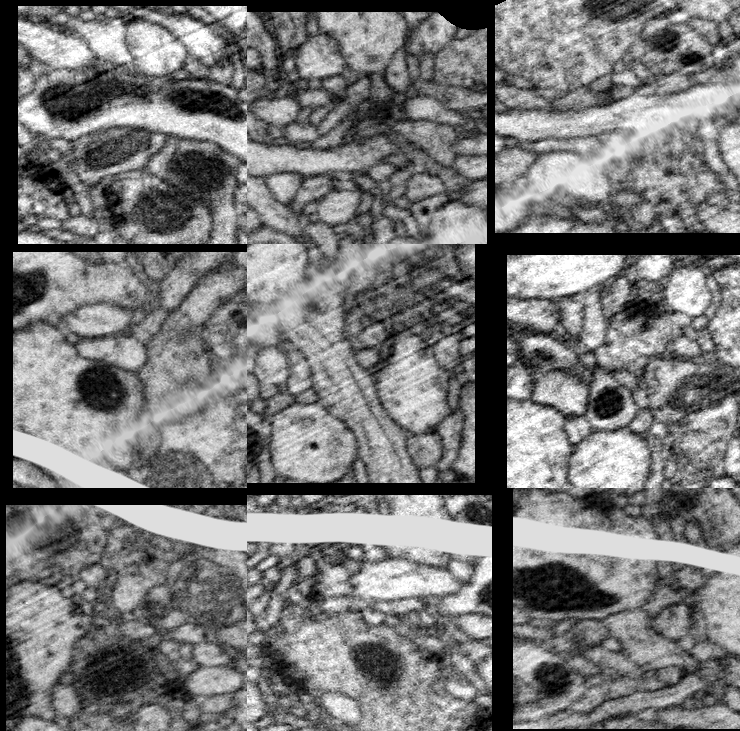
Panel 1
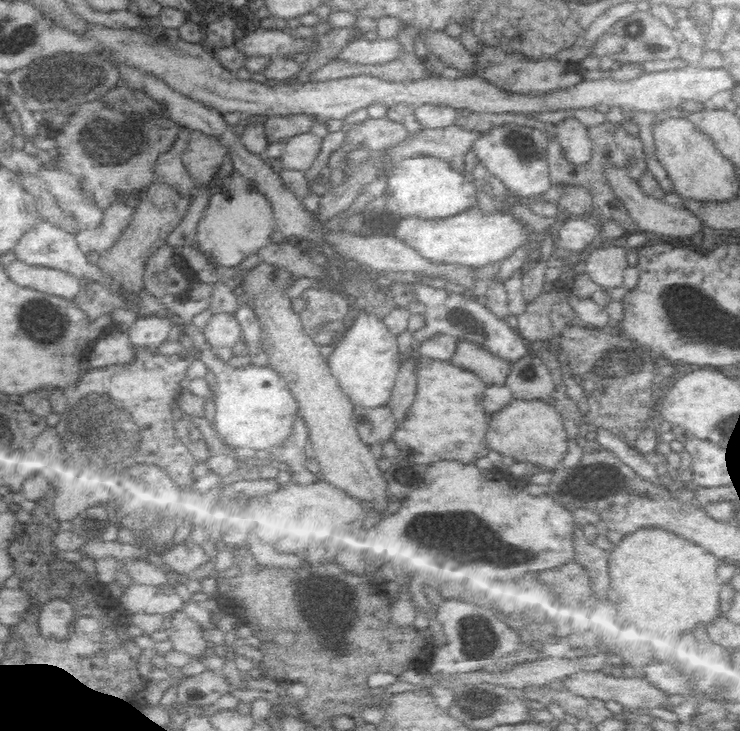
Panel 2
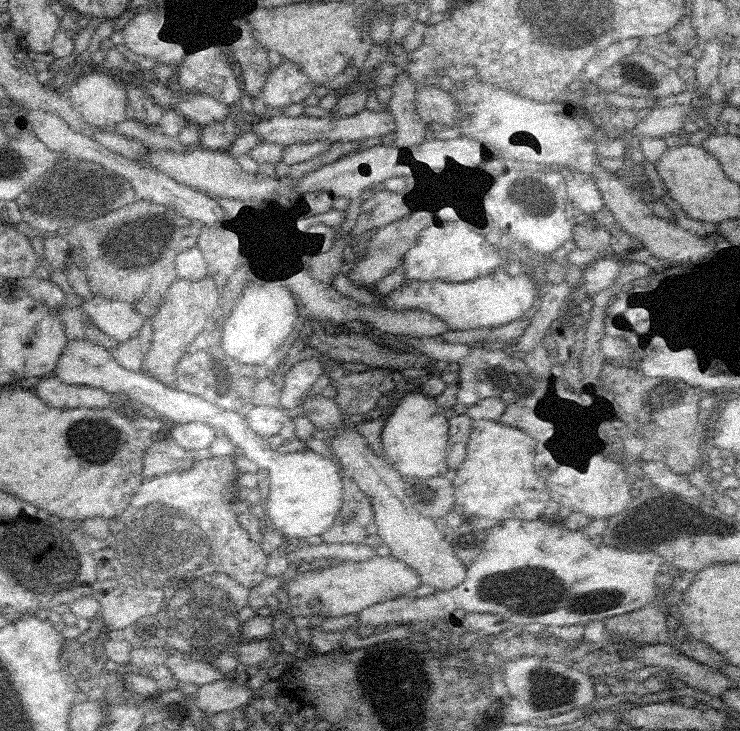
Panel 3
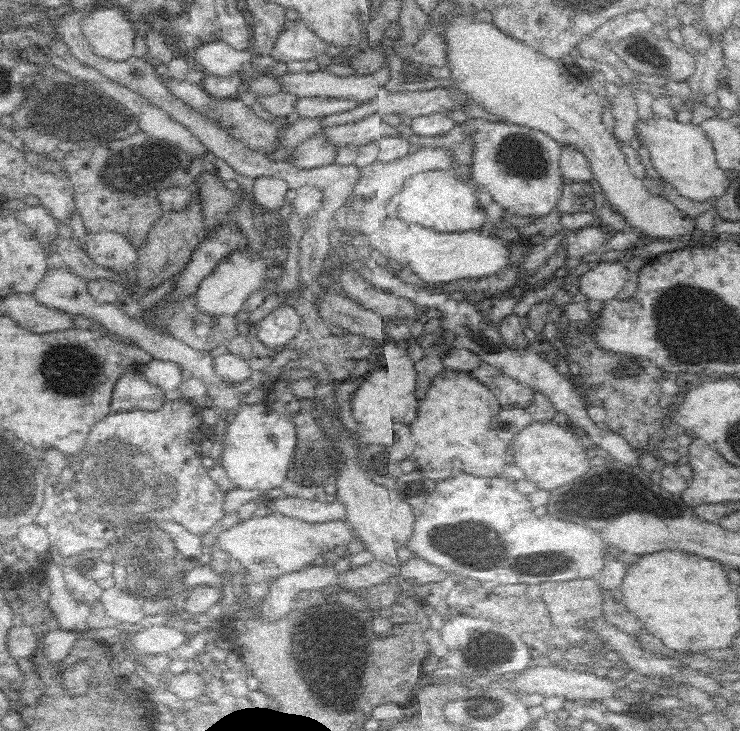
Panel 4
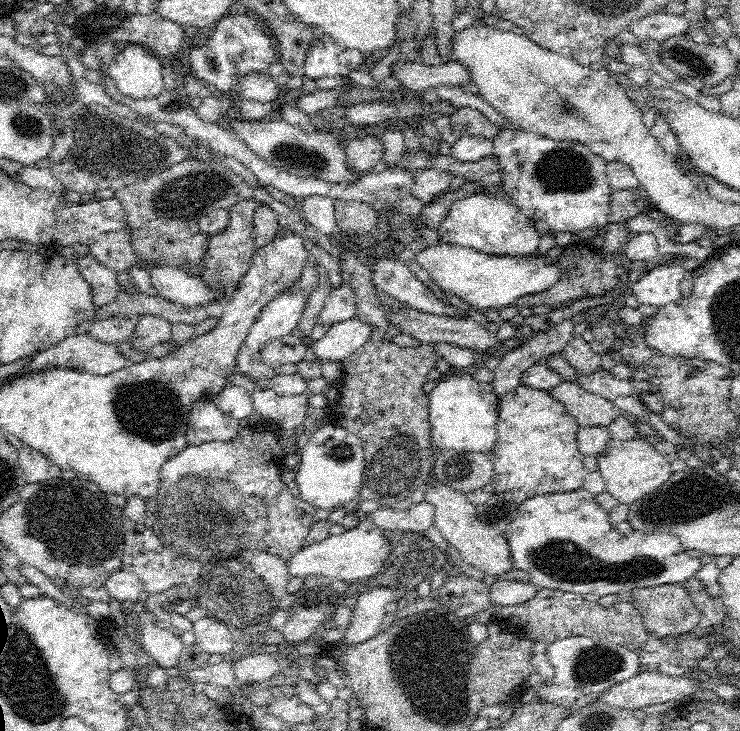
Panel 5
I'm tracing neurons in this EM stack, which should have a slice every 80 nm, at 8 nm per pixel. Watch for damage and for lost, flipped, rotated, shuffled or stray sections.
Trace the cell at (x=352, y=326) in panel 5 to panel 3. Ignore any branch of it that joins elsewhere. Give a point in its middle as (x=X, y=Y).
(x=305, y=375)

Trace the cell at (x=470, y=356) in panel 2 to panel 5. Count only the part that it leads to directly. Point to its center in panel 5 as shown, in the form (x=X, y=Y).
(x=589, y=410)

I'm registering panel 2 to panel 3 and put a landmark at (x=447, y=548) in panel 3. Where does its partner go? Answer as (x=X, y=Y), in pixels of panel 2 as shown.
(x=383, y=482)

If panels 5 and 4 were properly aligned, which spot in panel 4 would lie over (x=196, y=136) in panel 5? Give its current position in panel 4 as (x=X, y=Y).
(x=158, y=108)

